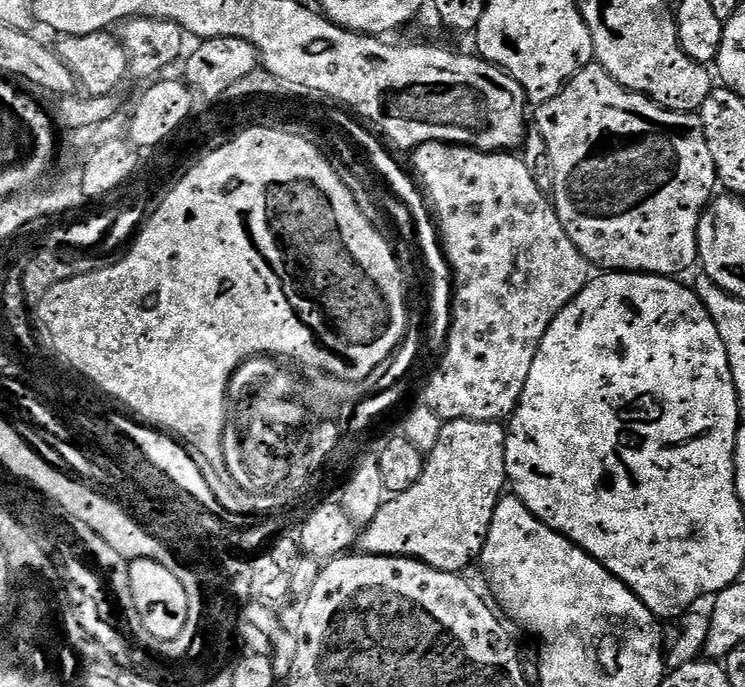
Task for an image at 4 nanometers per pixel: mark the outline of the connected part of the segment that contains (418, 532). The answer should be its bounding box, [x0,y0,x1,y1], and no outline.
[358,420,508,573]

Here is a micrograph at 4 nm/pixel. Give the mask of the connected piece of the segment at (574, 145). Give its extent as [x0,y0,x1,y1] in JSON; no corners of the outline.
[534,62,718,278]

